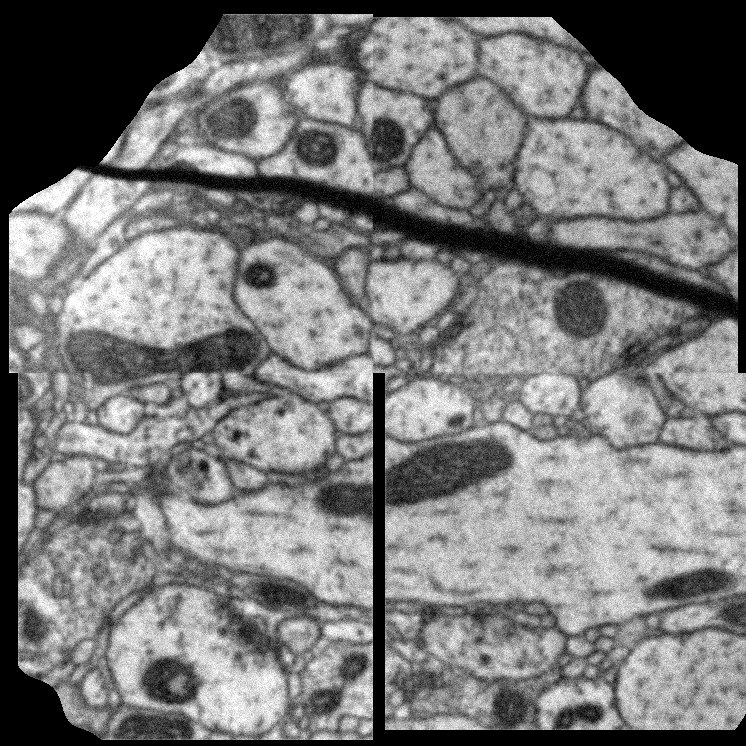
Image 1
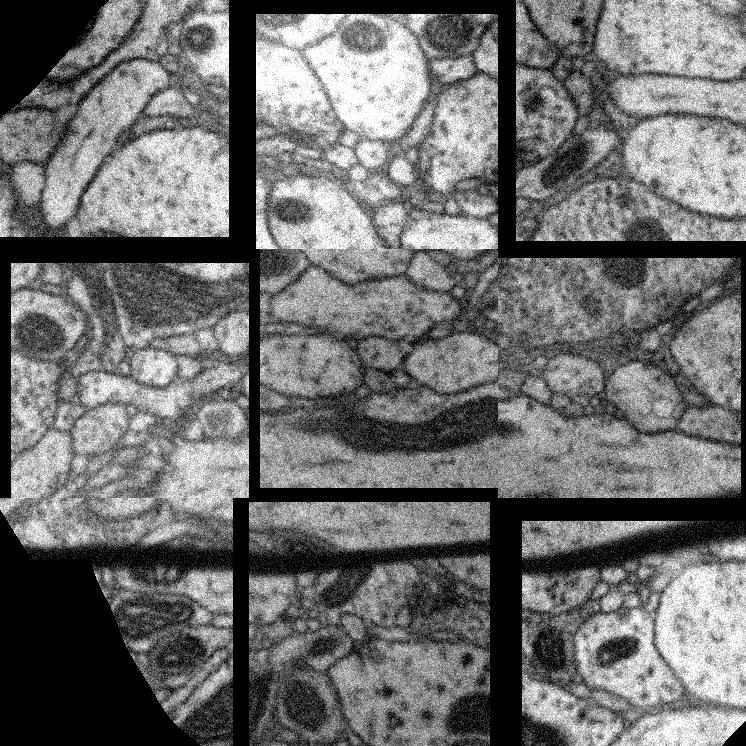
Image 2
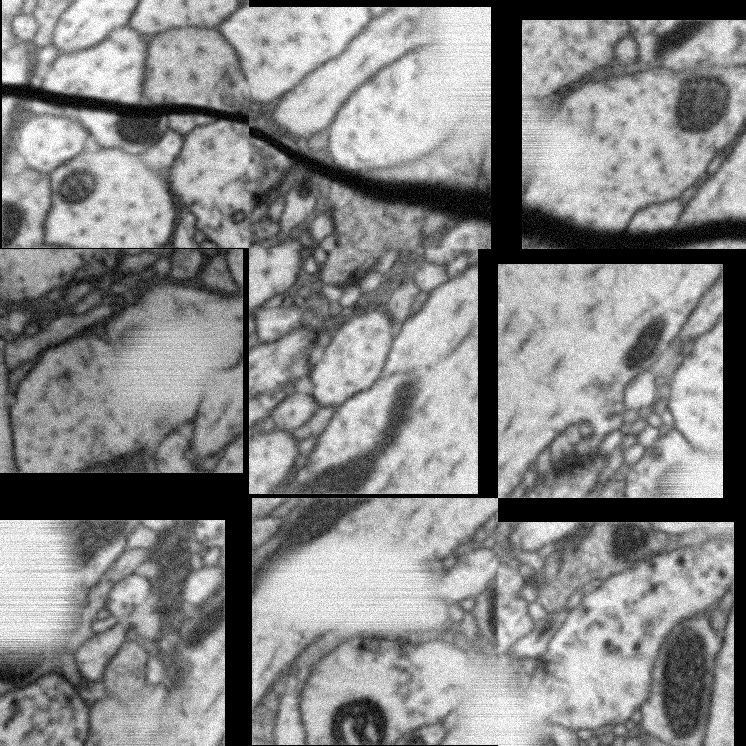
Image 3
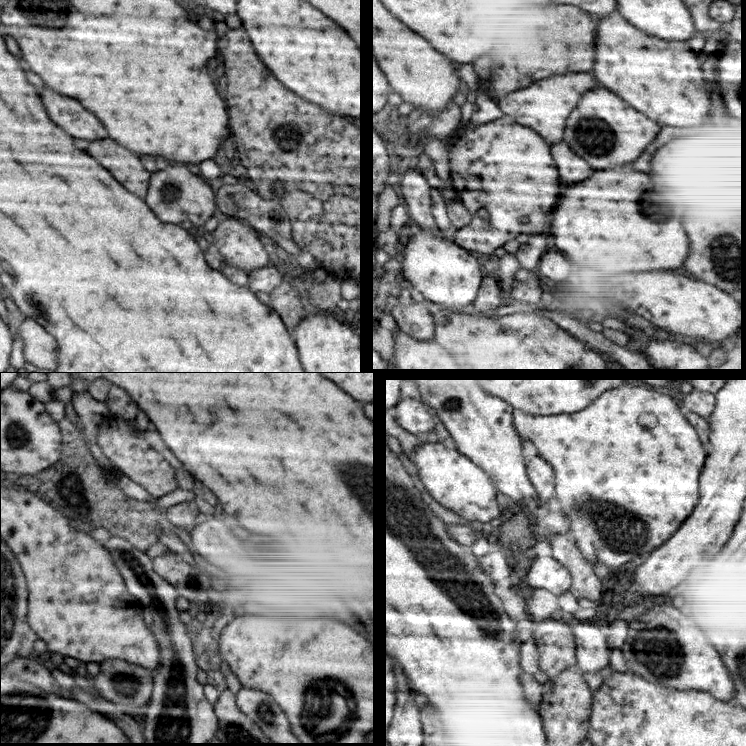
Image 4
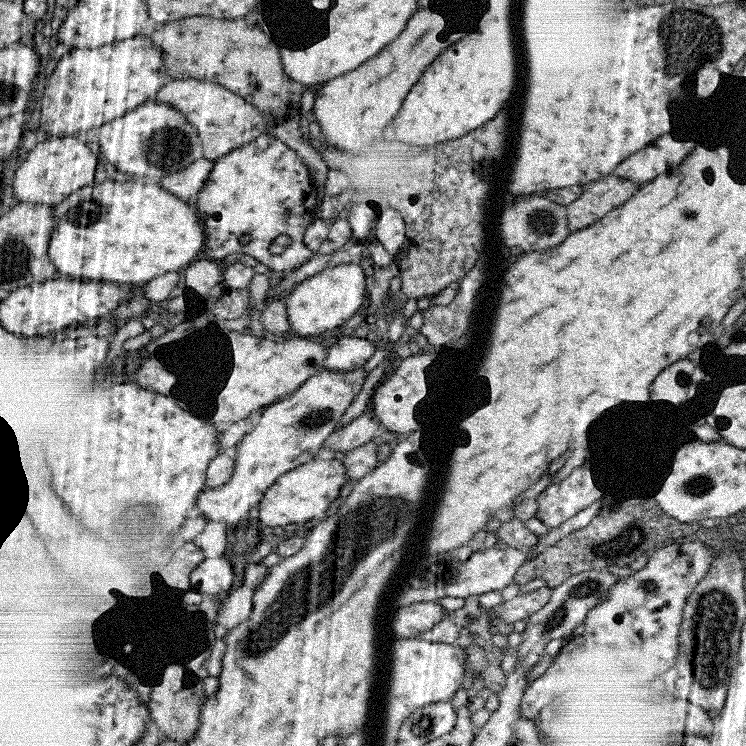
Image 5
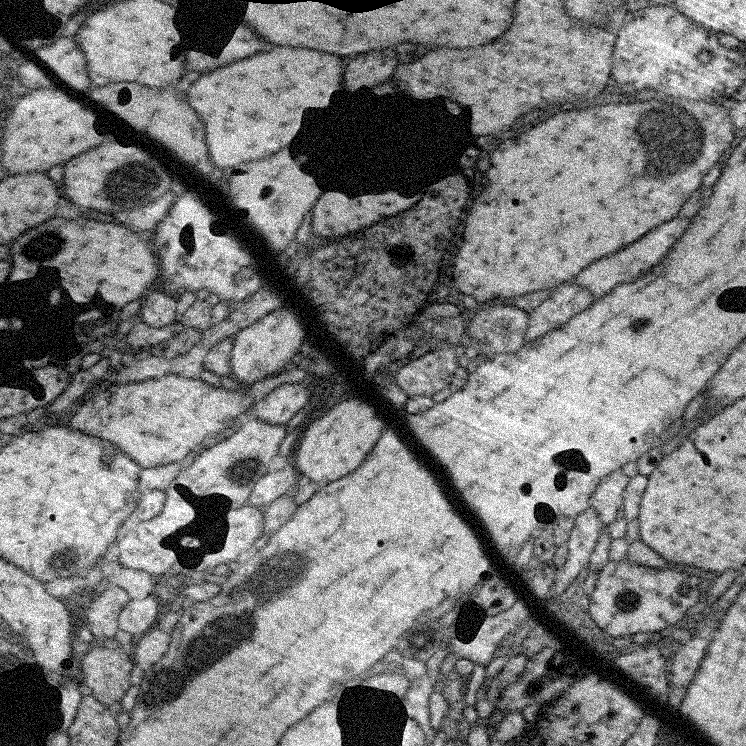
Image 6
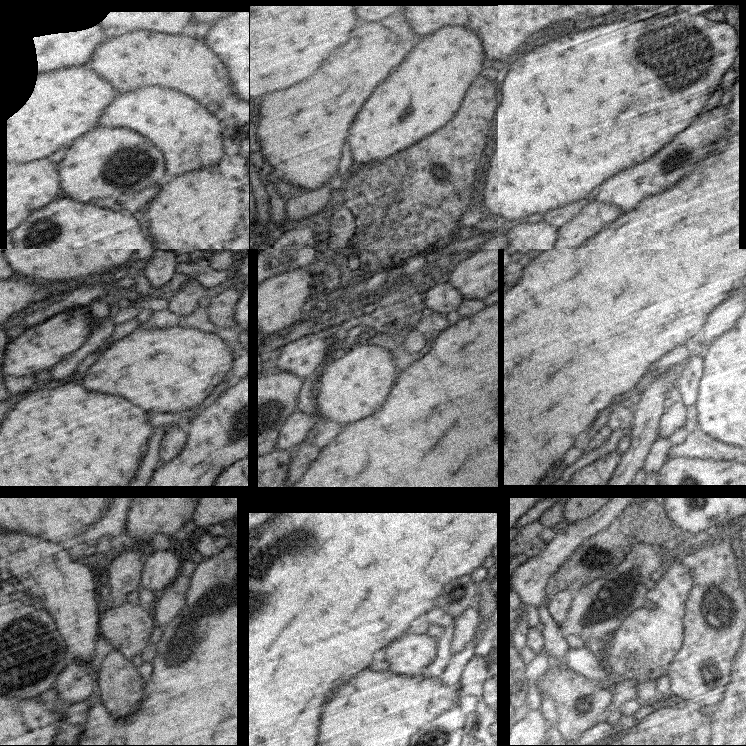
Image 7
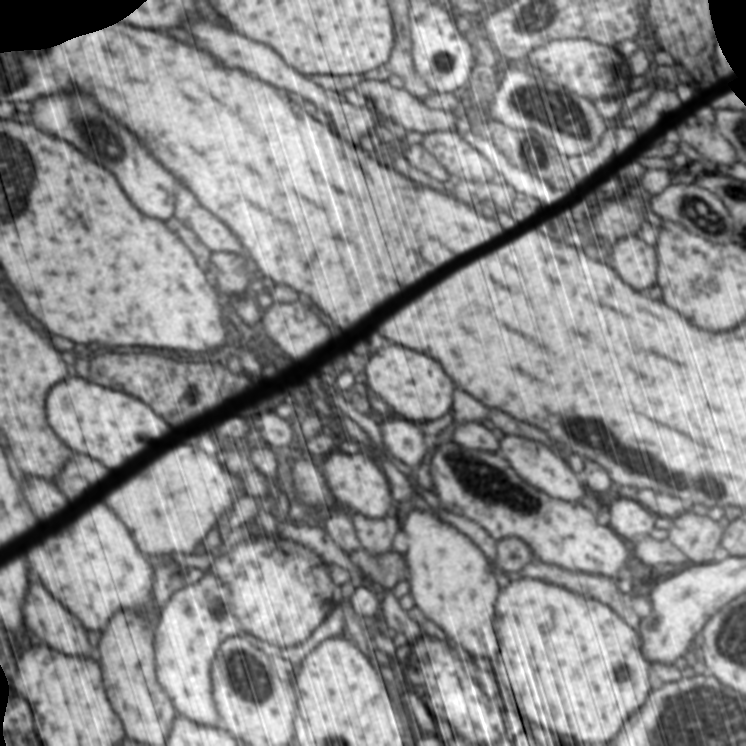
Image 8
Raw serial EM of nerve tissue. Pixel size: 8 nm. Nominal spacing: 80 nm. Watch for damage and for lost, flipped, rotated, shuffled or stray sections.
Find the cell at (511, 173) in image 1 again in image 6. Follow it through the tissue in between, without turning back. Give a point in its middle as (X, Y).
(163, 125)

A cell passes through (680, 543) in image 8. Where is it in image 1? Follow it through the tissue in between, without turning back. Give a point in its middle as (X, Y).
(62, 484)

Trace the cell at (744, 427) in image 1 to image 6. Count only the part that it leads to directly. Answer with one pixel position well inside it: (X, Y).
(631, 263)

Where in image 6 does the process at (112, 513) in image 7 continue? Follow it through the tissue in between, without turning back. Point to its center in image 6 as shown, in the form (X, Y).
(161, 478)

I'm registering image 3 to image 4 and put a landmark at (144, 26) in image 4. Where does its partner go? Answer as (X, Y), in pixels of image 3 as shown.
(598, 122)

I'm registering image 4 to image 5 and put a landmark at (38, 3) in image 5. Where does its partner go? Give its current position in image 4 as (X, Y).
(729, 6)

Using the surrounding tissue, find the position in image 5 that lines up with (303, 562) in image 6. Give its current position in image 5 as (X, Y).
(387, 514)

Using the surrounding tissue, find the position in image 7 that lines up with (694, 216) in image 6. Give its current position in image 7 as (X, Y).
(708, 127)

